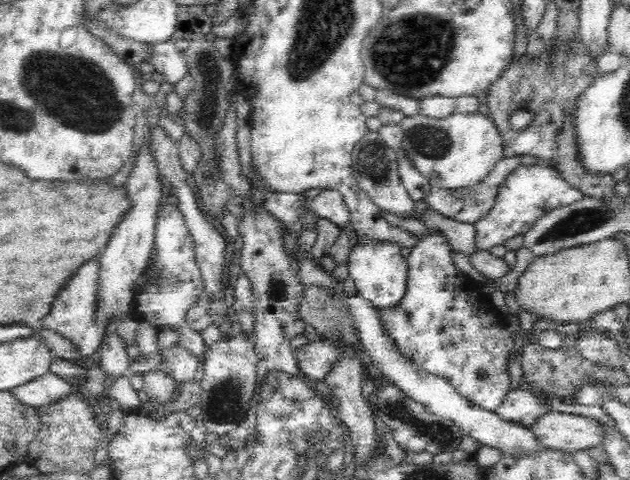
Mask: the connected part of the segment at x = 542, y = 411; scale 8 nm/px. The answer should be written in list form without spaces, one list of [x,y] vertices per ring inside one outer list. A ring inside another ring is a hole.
[[[522,376],[518,385],[510,388],[496,413],[507,422],[516,422],[527,428],[552,413],[552,401],[546,388]]]

